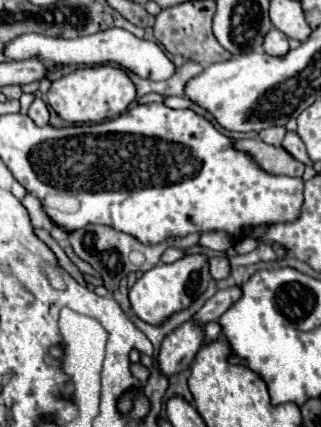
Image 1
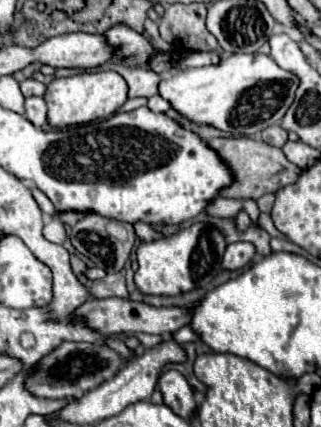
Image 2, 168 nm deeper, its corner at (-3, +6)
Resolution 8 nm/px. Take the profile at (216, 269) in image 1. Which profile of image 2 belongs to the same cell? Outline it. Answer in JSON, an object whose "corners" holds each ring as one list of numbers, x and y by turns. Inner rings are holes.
{"corners":[[234,242,228,244,224,260,222,260,222,268,224,270,240,270,246,264,250,264,256,256,256,248,250,242]]}

